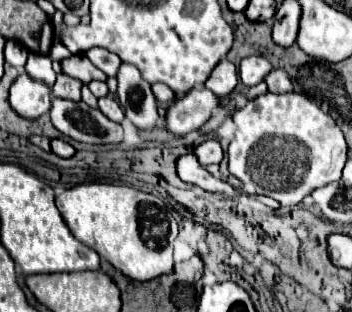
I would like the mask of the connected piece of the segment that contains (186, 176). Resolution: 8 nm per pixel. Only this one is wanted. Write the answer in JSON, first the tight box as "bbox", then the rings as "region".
{"bbox":[177,154,207,190],"region":[[[187,154],[187,156],[181,156],[177,160],[177,174],[183,182],[189,182],[189,184],[195,184],[195,186],[201,186],[205,190],[205,182],[207,182],[207,170],[195,162],[197,158],[193,154]]]}

